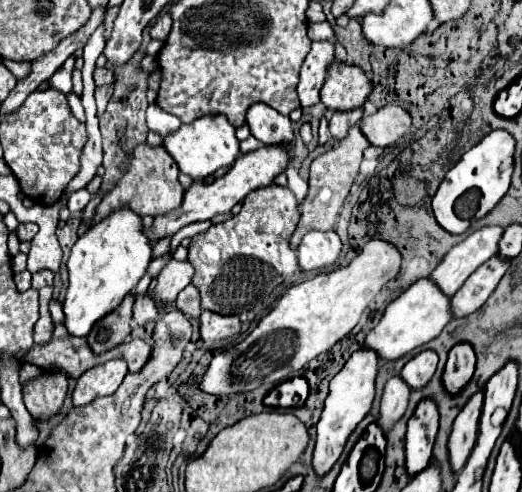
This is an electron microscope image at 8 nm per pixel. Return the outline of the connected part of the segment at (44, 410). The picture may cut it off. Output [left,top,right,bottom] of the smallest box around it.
[23,371,67,421]

